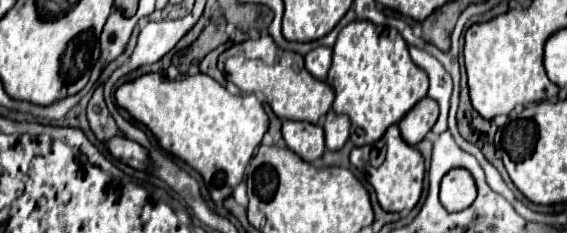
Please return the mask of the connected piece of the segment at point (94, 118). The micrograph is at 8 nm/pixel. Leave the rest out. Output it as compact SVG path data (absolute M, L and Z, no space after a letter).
M98 87L88 103L88 121L92 131L96 133L96 137L106 143L110 141L110 137L122 135L122 131L118 129L118 125L114 125L114 119L110 117L110 111L106 107L106 101L102 97L102 87Z

